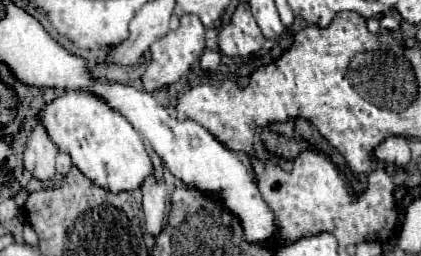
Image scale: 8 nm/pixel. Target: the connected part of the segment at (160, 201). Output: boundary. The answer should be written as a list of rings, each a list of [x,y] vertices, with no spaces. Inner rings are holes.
[[[149,150],[155,166],[155,176],[147,178],[141,186],[143,192],[143,216],[145,216],[145,232],[149,236],[159,236],[163,230],[165,216],[165,182],[163,182],[163,166],[161,158],[153,150]]]

